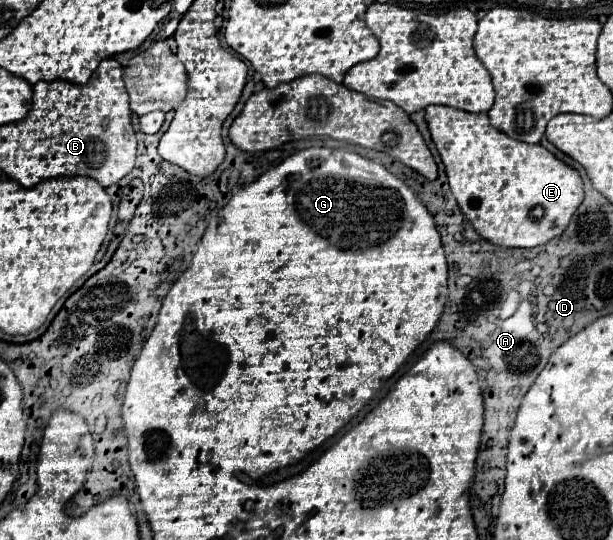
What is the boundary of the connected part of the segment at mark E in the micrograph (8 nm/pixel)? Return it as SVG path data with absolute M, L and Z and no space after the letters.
M427 106L425 120L445 164L451 192L479 236L491 244L509 248L533 248L561 236L571 216L583 202L583 180L575 168L555 158L541 144L527 144L497 130L489 124L487 114L471 114L449 106Z

